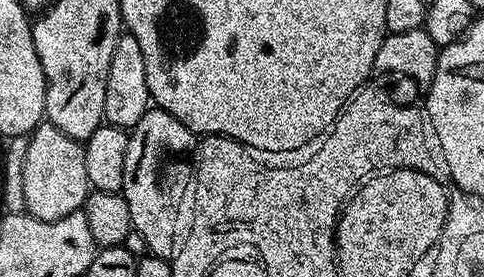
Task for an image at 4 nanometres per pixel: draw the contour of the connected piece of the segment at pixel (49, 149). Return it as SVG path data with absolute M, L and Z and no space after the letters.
M43 122L30 133L24 154L24 202L26 212L38 220L59 220L79 211L92 189L88 182L88 169L84 166L84 147L68 138L64 130L56 130Z

